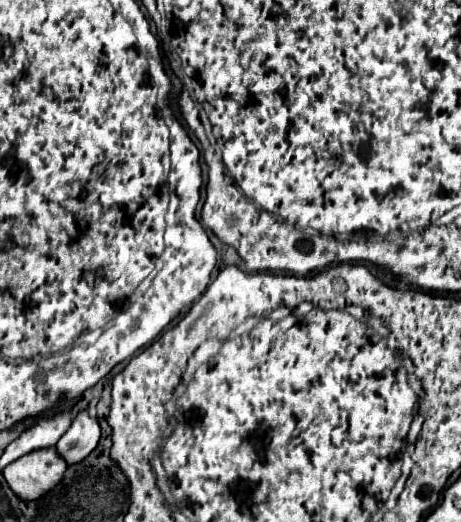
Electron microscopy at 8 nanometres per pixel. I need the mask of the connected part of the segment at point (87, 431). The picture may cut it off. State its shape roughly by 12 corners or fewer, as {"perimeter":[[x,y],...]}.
{"perimeter":[[79,411],[57,451],[73,465],[99,443],[99,417]]}

